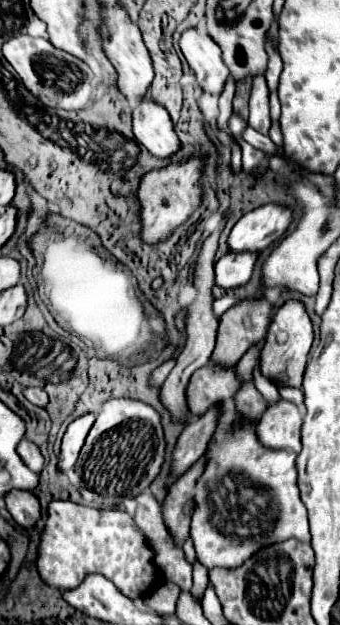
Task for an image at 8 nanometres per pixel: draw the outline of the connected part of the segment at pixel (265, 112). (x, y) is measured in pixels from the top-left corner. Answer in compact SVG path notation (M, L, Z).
M265 73L253 77L251 83L251 97L249 97L249 127L257 129L259 133L267 133L271 125L269 117L269 89L265 81Z

